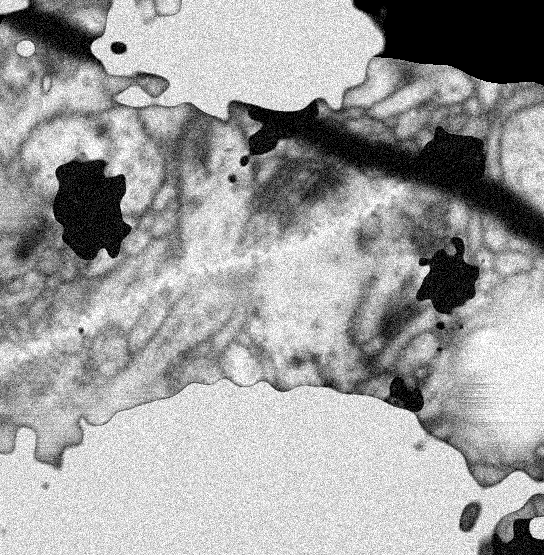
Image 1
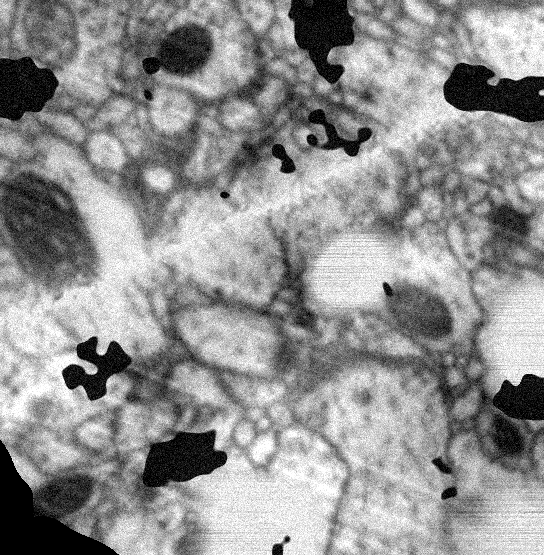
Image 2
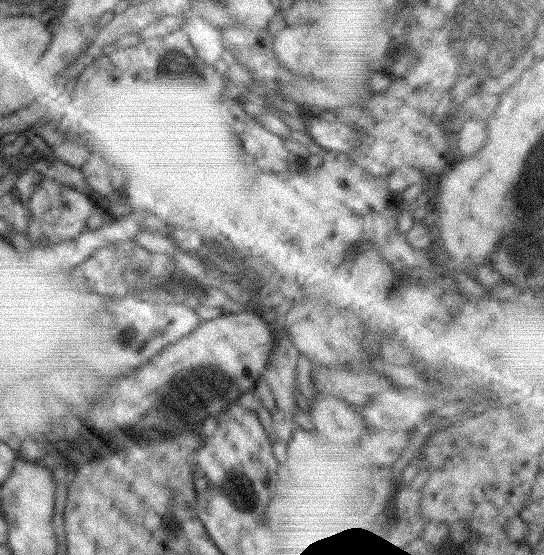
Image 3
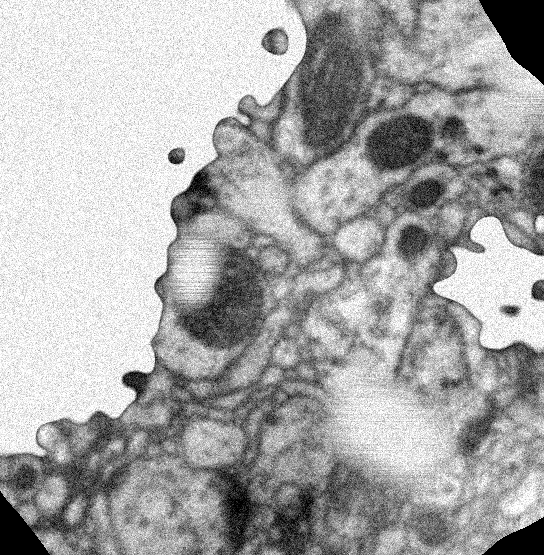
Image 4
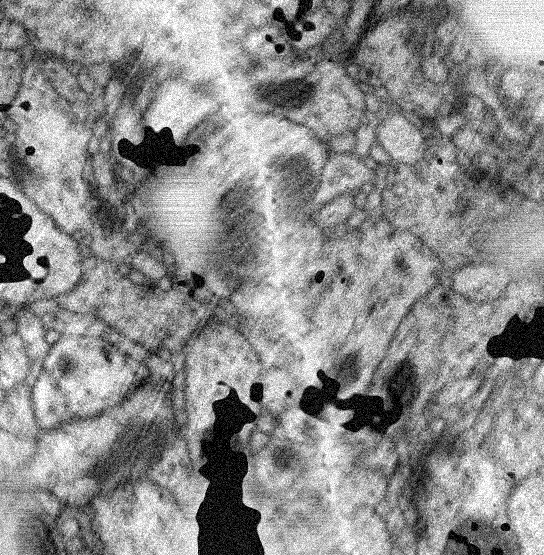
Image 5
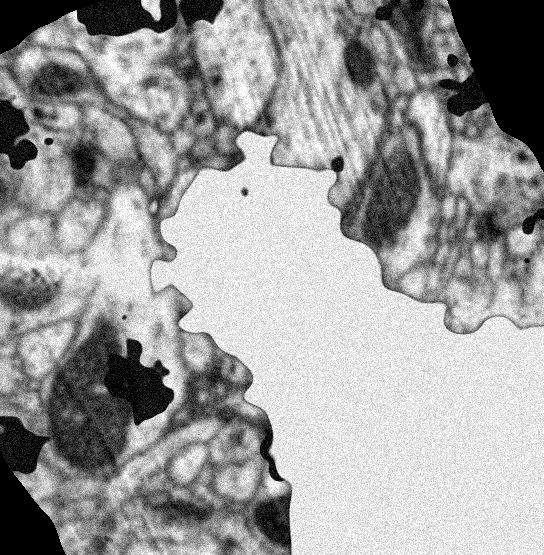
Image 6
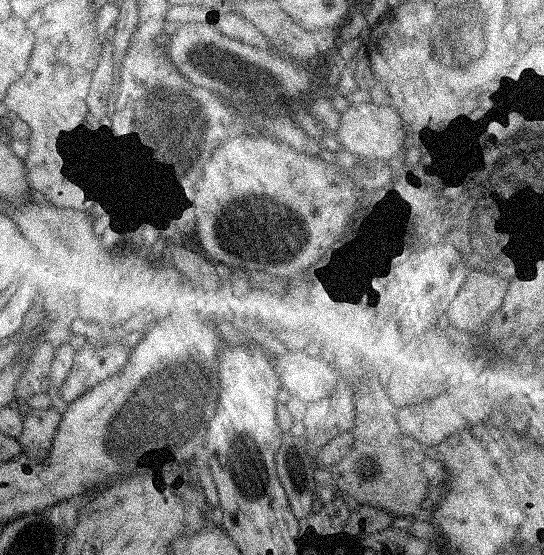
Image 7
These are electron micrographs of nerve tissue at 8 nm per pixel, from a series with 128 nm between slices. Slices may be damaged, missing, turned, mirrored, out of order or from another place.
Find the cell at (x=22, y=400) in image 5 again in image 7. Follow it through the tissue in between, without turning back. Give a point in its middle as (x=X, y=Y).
(x=41, y=424)

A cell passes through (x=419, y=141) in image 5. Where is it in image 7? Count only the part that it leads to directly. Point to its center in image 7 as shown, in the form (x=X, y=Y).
(x=378, y=132)

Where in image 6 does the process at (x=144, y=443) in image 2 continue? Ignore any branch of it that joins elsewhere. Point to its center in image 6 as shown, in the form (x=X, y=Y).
(x=75, y=223)

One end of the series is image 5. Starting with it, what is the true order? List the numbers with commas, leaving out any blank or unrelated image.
5, 4, 7, 3, 1, 2, 6

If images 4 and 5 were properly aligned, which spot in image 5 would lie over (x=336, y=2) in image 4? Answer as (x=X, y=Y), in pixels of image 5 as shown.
(x=83, y=489)

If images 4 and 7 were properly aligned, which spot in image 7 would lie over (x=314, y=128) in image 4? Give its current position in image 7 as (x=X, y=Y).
(x=176, y=380)

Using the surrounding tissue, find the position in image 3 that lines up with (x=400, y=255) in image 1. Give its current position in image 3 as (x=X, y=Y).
(x=252, y=166)

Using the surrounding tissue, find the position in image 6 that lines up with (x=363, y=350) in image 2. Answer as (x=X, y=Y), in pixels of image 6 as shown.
(x=342, y=184)

